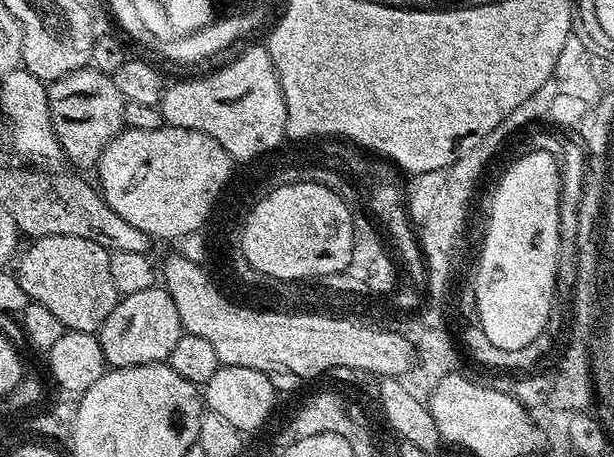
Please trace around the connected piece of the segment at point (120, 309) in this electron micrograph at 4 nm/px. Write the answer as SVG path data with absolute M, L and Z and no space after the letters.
M157 286L129 296L121 295L114 310L110 310L106 322L100 327L98 335L105 365L114 369L165 363L170 350L174 350L178 338L184 333L174 298L170 298L167 288Z

